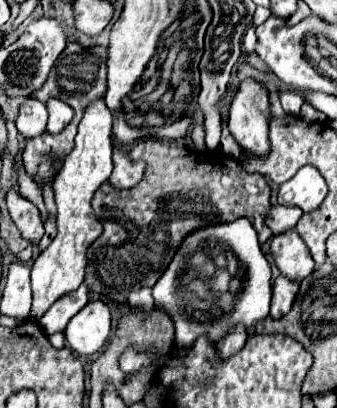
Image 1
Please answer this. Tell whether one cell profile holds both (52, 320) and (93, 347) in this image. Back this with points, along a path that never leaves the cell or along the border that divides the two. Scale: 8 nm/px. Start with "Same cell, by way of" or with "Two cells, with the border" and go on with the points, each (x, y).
Two cells, with the border (63, 331), (65, 331), (68, 322), (88, 304), (90, 299)

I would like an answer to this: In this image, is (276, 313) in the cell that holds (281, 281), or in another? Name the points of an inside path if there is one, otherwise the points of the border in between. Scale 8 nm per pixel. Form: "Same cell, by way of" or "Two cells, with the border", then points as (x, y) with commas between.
Same cell, by way of (278, 297)

